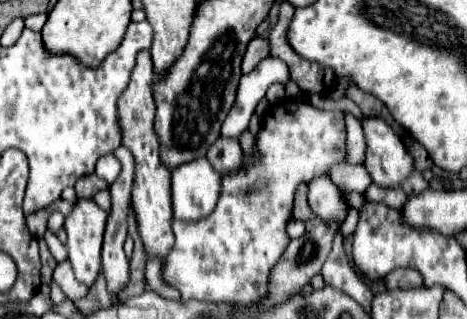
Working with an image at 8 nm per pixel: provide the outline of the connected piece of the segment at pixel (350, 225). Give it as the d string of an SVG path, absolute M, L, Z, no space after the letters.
M352 208L348 214L350 214L350 216L346 216L346 220L344 220L344 226L340 228L344 238L356 230L356 224L358 224L358 220L360 220L360 214L358 214L358 210L356 210L356 208Z

